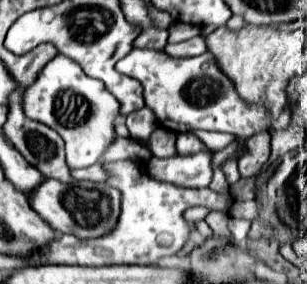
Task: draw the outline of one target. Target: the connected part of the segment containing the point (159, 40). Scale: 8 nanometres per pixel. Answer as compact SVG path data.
M143 29L143 33L135 39L135 47L145 47L145 49L163 49L163 45L167 43L167 31L165 29Z

